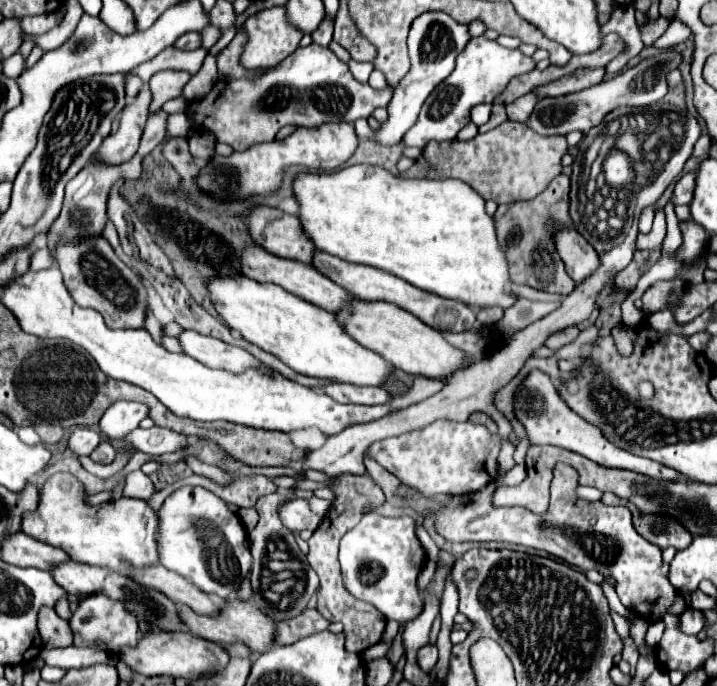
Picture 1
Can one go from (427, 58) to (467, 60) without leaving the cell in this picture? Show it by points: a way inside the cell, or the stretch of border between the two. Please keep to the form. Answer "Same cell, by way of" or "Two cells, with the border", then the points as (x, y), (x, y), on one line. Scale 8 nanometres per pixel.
Two cells, with the border (420, 112), (428, 95), (454, 71), (456, 57), (464, 50), (464, 47), (466, 47), (471, 38)

